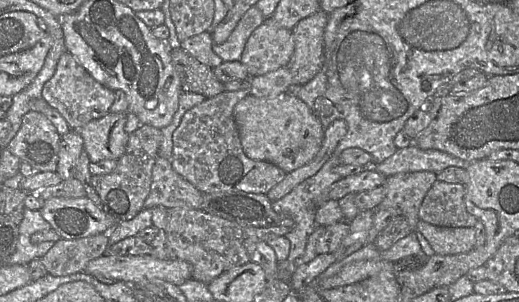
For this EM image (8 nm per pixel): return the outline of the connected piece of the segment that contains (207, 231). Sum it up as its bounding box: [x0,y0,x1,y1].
[164,208,291,285]

